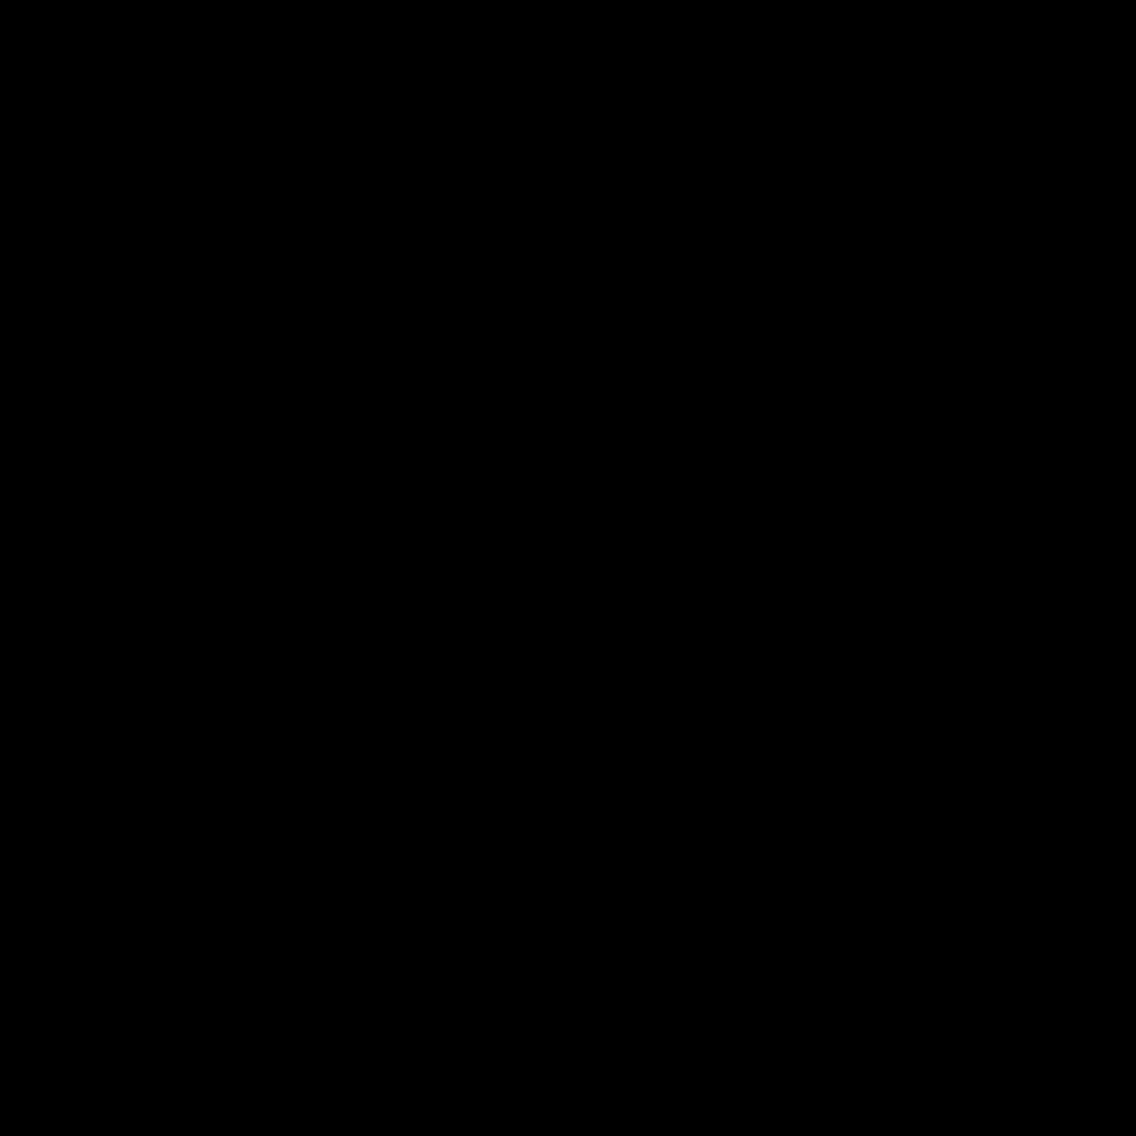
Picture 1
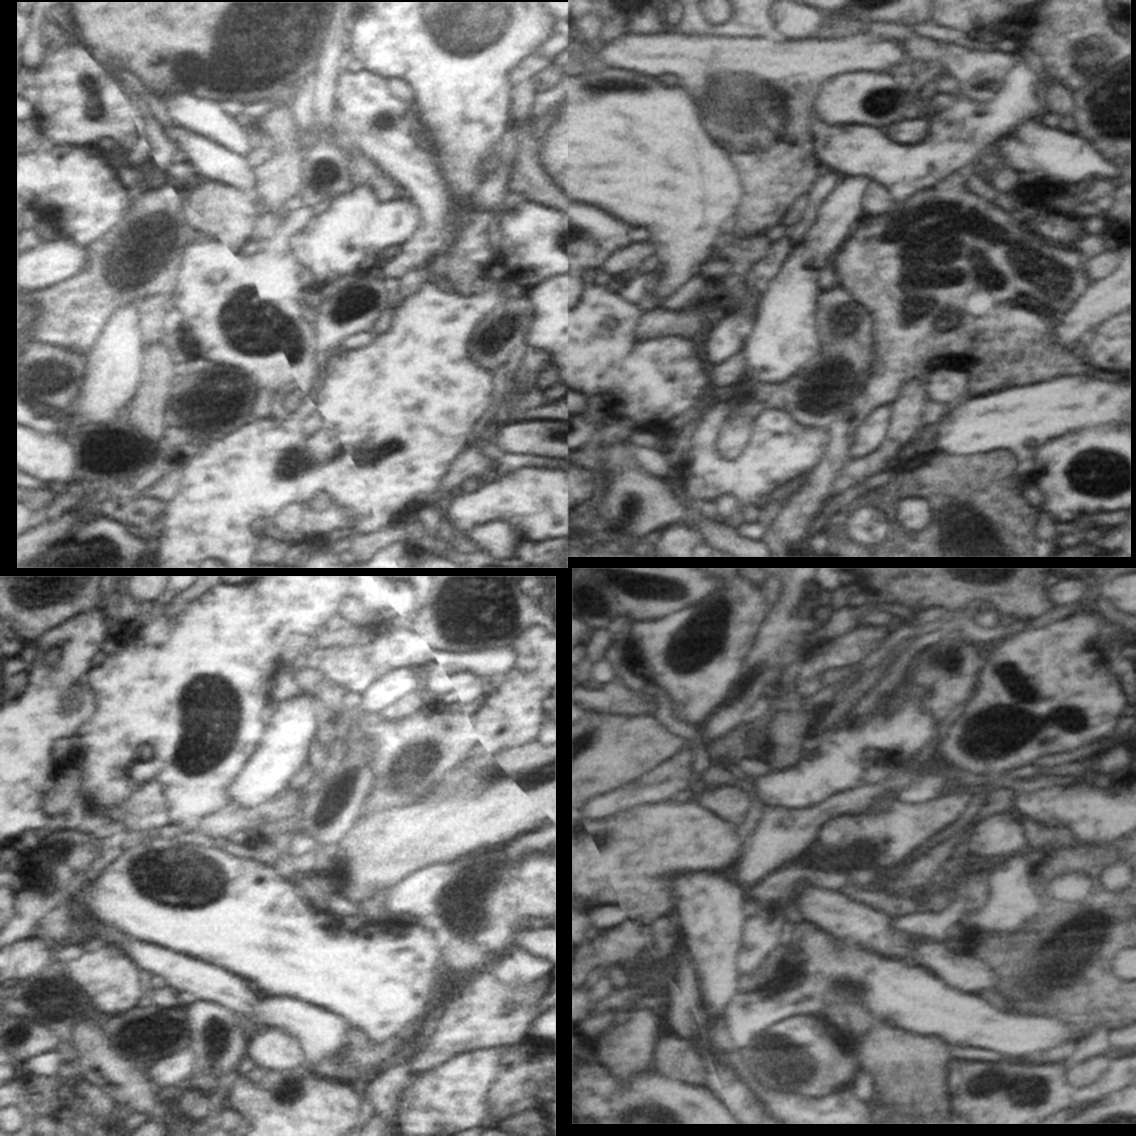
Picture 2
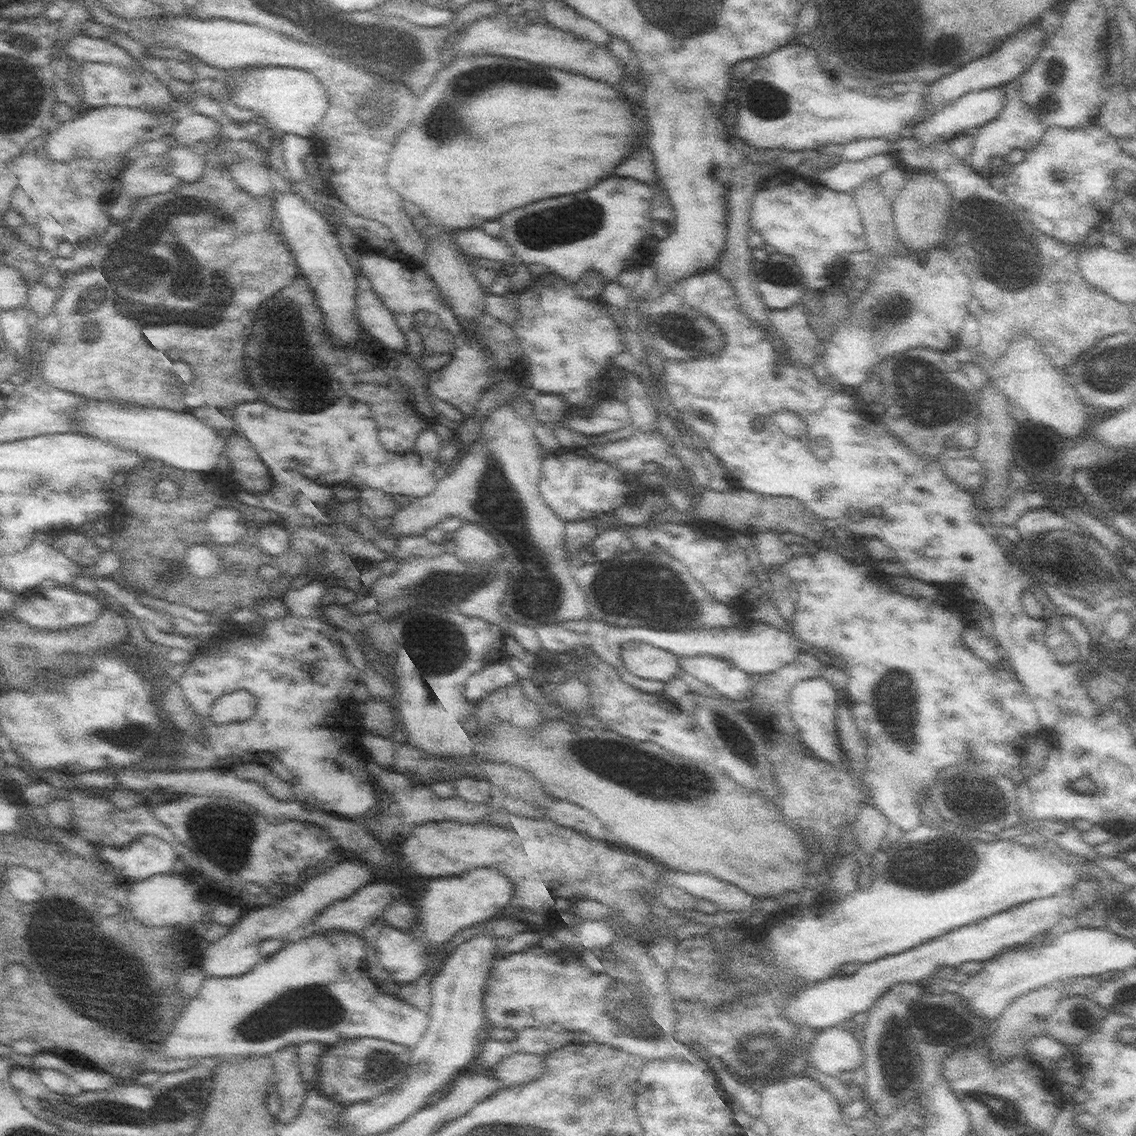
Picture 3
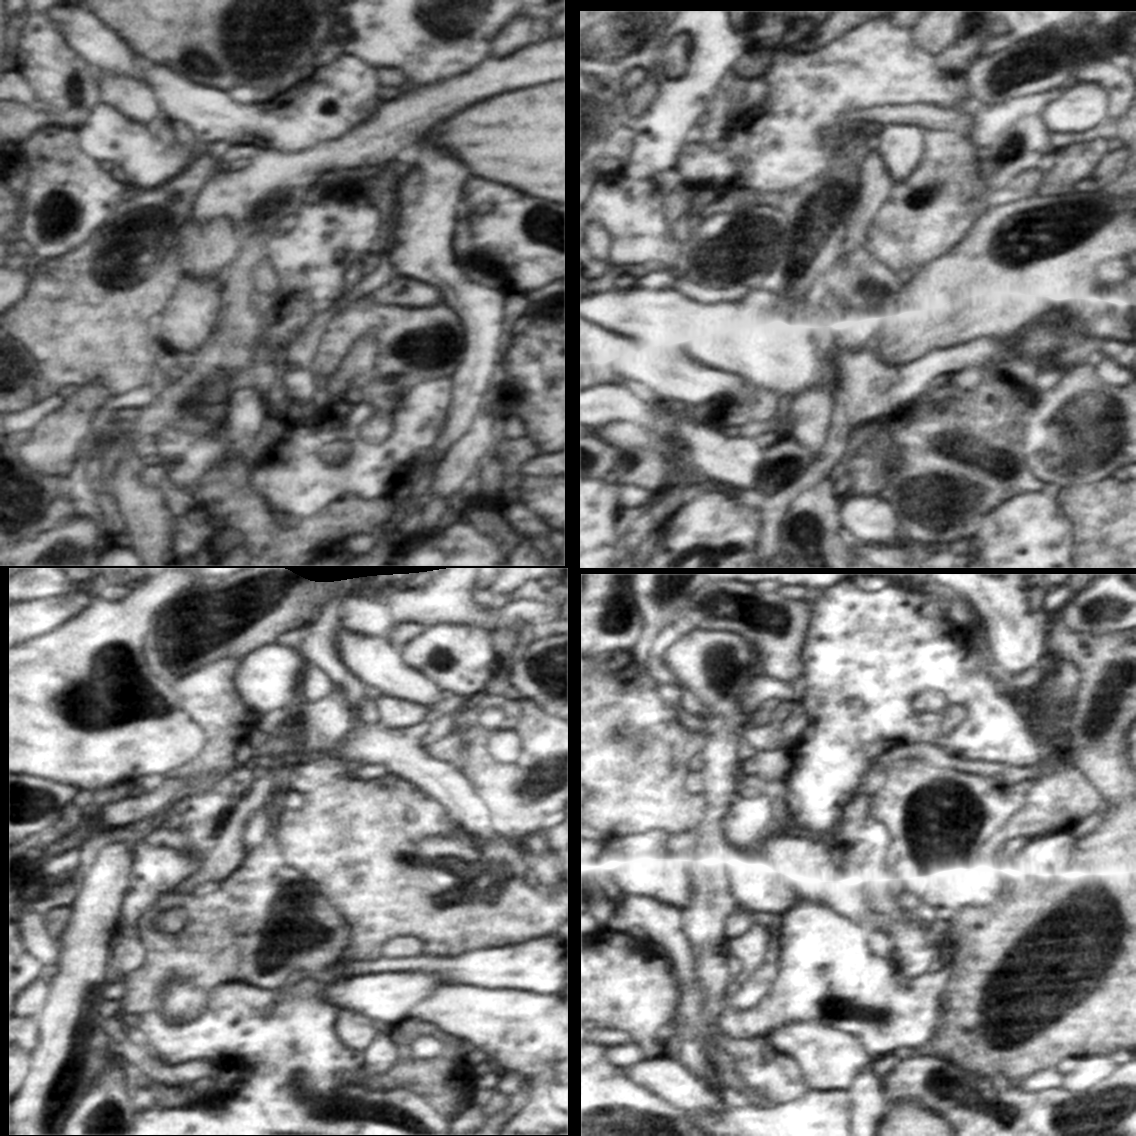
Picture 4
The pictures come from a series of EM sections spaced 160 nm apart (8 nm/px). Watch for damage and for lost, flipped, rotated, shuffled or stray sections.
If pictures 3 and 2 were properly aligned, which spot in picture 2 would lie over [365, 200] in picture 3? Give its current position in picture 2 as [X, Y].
[761, 207]

